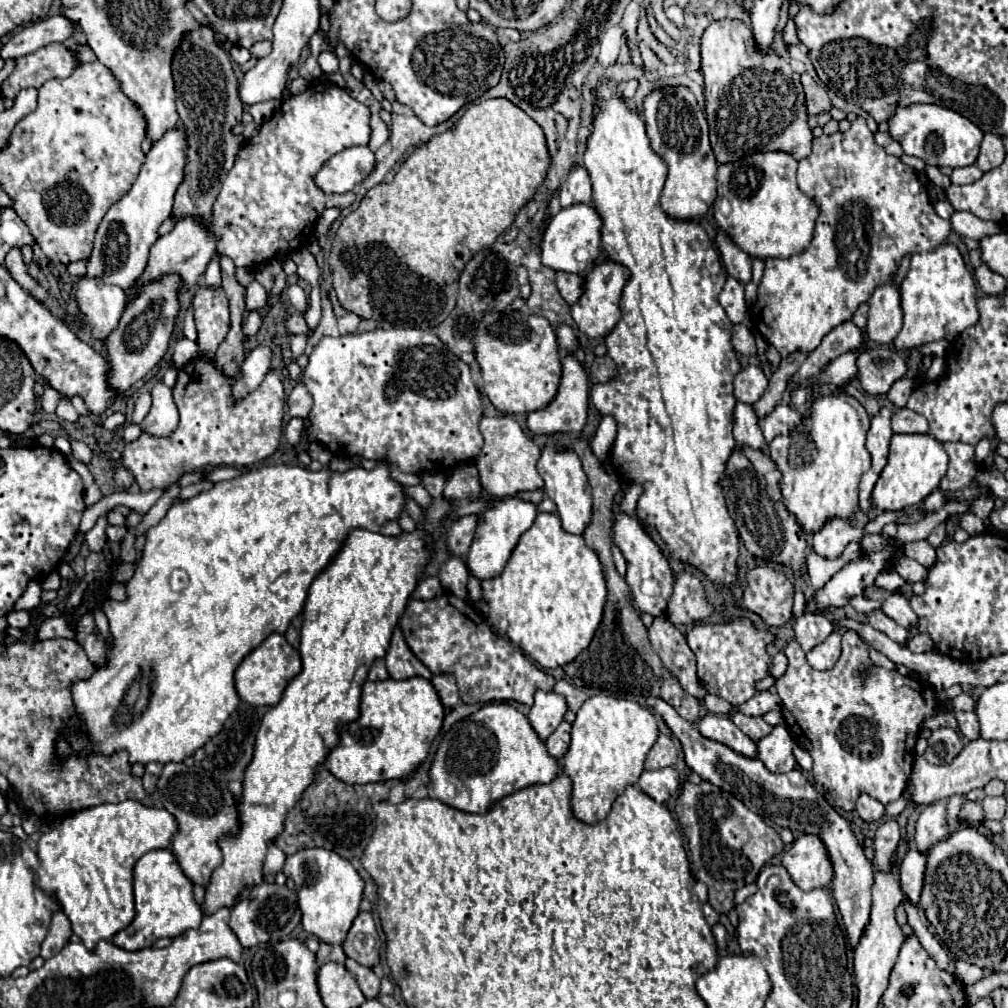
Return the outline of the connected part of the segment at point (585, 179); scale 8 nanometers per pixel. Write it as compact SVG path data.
M576 165L574 169L570 169L566 181L560 187L558 199L560 199L562 207L592 201L592 181L590 181L588 169L584 165Z

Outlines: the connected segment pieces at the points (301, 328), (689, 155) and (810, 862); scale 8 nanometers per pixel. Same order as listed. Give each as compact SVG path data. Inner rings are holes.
M300 313L288 315L284 323L286 323L286 331L288 331L288 333L292 333L292 335L296 335L296 333L308 333L308 335L310 335L310 329L306 327L304 315L300 315Z
M660 87L644 99L644 121L652 149L668 163L660 205L674 219L700 219L716 199L716 157L708 139L708 123L688 87Z
M816 835L798 837L784 853L782 865L788 869L792 881L804 891L828 887L832 881L832 865L826 847Z

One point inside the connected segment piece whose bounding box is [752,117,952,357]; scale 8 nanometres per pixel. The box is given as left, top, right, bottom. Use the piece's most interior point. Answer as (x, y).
(800, 299)

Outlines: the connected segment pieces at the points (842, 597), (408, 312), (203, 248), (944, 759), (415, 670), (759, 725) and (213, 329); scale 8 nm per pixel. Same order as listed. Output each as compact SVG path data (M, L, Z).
M894 539L894 541L890 541L882 551L876 551L876 553L872 553L872 555L862 555L860 559L856 559L856 561L844 565L822 589L818 589L818 591L814 593L814 597L806 603L806 611L816 615L816 613L822 613L822 611L828 611L830 607L844 607L844 605L848 605L852 597L858 597L858 595L862 595L868 587L872 587L876 575L878 575L882 569L892 567L894 561L896 561L900 555L904 555L904 543L898 541L898 539Z
M488 99L488 101L482 101L478 105L468 107L452 129L430 137L430 141L426 141L422 147L414 149L414 153L402 163L400 171L396 173L396 177L390 183L380 183L380 185L372 187L364 195L360 207L354 213L344 217L340 229L336 231L336 237L334 237L332 249L330 249L330 257L328 257L328 265L330 265L330 273L332 273L332 281L334 281L334 291L338 295L340 305L346 311L352 311L362 319L386 321L386 323L394 323L394 325L400 325L400 327L432 329L432 327L440 325L448 317L448 313L456 307L458 277L464 271L466 263L480 249L492 245L496 241L496 237L512 225L518 209L528 203L528 199L536 193L538 185L542 183L542 179L546 175L546 169L548 169L548 163L550 163L550 157L548 157L548 147L546 147L544 133L542 133L540 125L534 119L530 119L520 107L516 107L508 99Z
M182 219L174 225L174 229L168 235L158 237L158 241L150 247L150 259L148 259L148 267L144 269L144 275L140 275L140 279L134 283L134 287L130 289L132 297L138 293L138 289L142 285L148 285L152 281L162 279L164 275L178 275L180 277L180 291L188 291L192 289L198 279L204 275L210 259L216 255L216 239L214 233L210 233L200 221L196 219Z
M936 729L928 737L928 749L924 757L932 765L952 763L956 755L964 749L964 743L966 741L954 729Z
M396 627L392 633L390 649L388 649L388 655L384 657L384 661L386 661L388 673L392 679L408 679L408 677L416 677L416 675L420 675L424 679L432 677L428 667L424 663L420 663L418 657L406 645L404 633L400 631L400 627Z
M736 712L731 719L742 732L750 735L750 739L753 741L759 741L772 731L772 725L764 723L762 717L746 717L746 715Z
M202 287L194 295L194 317L198 329L198 347L200 355L212 359L218 345L224 341L230 329L230 311L228 299L222 289Z

